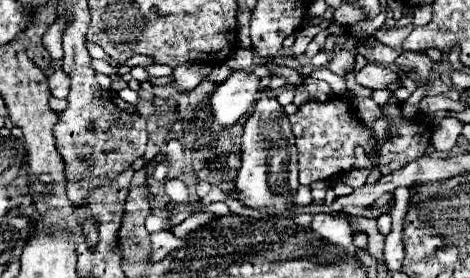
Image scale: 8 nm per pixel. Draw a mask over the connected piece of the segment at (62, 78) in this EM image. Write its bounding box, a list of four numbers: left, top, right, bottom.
[49,69,69,99]

